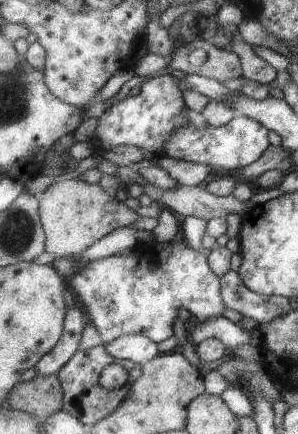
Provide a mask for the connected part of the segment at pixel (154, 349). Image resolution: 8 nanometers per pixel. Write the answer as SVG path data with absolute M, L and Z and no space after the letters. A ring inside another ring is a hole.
M141 333L123 335L104 345L115 359L131 359L142 365L161 354L159 343Z

